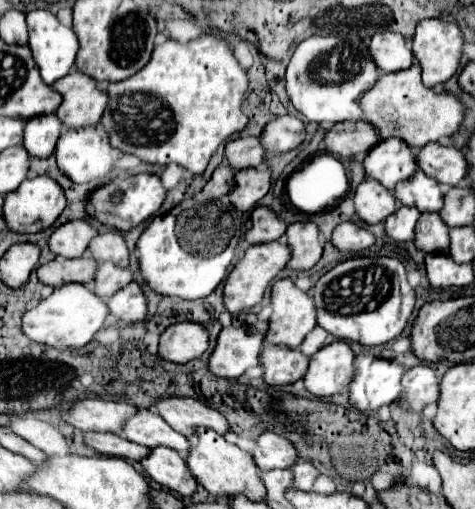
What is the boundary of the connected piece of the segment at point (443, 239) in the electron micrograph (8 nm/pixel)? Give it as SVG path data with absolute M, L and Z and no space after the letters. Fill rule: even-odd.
M421 214L415 226L413 244L425 254L447 254L449 226L439 218L439 214Z

